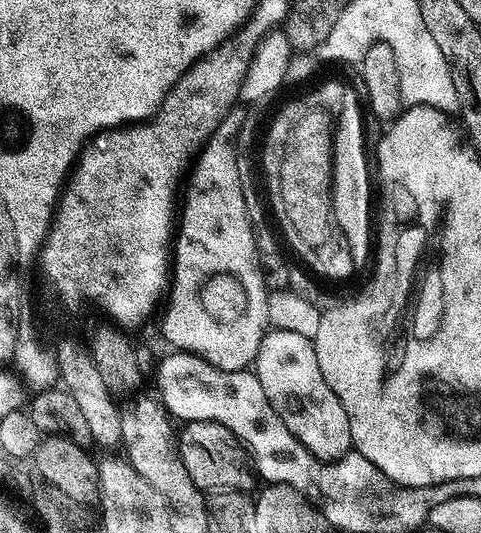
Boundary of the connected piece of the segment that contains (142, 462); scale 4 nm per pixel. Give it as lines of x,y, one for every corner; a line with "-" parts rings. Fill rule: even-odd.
154,396
134,398
126,407
124,405
121,407
120,413
122,416
121,445
126,446
125,453
132,468
136,468
136,472
140,472
140,476
144,476
144,480
148,480
148,484
152,484
152,488
156,488
156,492
160,492
160,496
168,500
175,514
185,516
189,510
196,509
201,502
203,505
203,491
195,488
192,480
184,472
181,460
178,459
175,446
176,434
173,429
170,431
171,419
161,401

